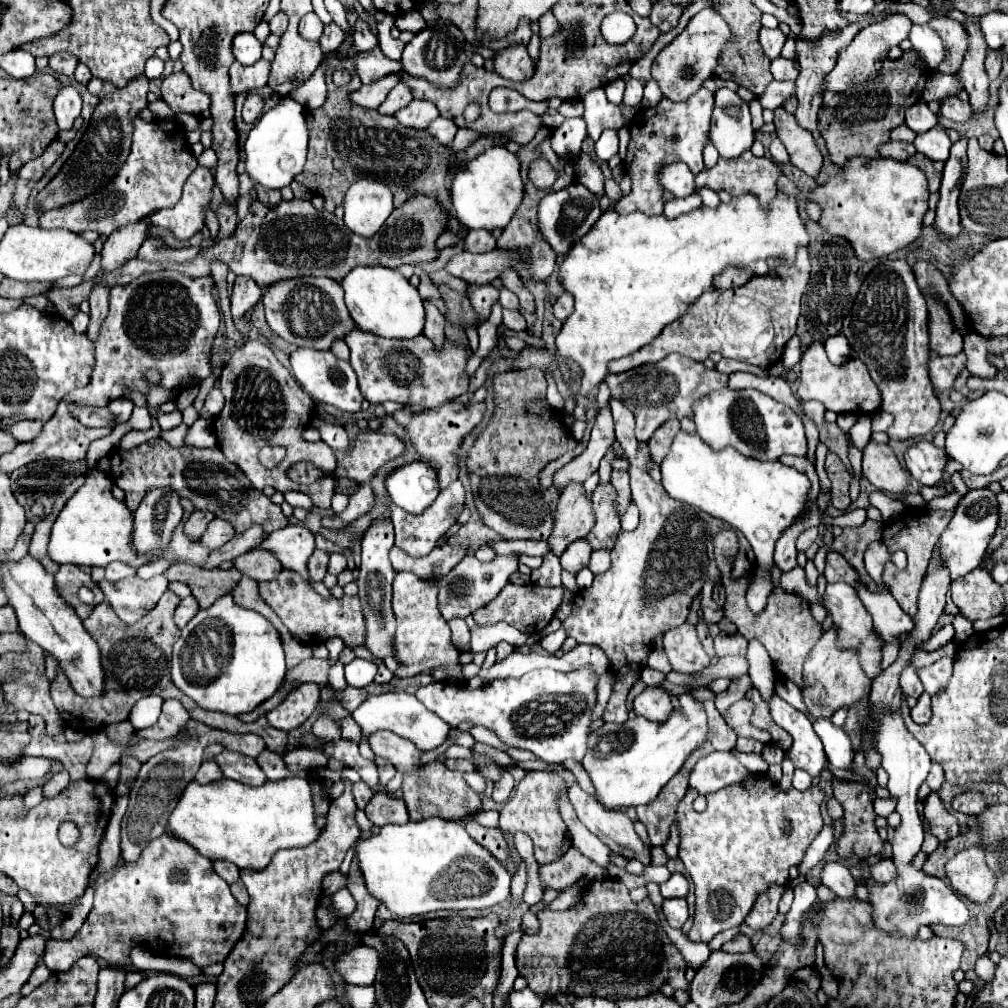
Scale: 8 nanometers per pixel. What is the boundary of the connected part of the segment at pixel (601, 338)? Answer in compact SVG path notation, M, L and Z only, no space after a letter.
M778 192L778 196L770 202L770 208L764 210L758 202L758 198L754 198L752 194L744 194L744 196L734 196L730 200L730 204L720 204L718 208L696 208L688 214L682 214L674 220L668 220L664 218L662 214L660 216L646 216L646 214L640 214L640 212L632 212L632 214L618 214L614 210L608 210L604 212L596 224L588 230L586 236L582 236L578 242L572 244L572 248L568 250L564 262L560 264L560 270L558 270L558 280L562 284L562 288L566 292L570 292L574 296L574 312L570 314L570 318L564 322L560 334L556 336L556 346L558 346L558 354L564 356L564 358L572 358L574 362L578 362L582 366L582 388L580 392L588 392L590 388L598 386L600 382L604 382L604 378L608 376L608 362L614 360L614 358L622 358L626 354L632 354L636 350L640 350L642 346L646 346L648 342L652 342L660 330L668 324L668 322L674 322L676 318L680 318L680 314L684 314L684 310L688 310L688 306L700 298L702 292L714 288L712 284L712 278L724 268L724 266L750 266L754 264L756 260L768 260L768 258L784 258L786 262L794 262L794 256L796 256L796 248L798 246L806 246L808 244L808 232L806 232L806 226L804 222L800 220L800 214L798 214L798 202L794 196L788 196L788 194L782 194Z

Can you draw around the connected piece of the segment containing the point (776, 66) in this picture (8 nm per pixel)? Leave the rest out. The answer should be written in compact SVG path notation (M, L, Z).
M780 56L780 58L772 60L770 70L772 70L772 76L774 76L776 80L790 80L790 82L794 82L794 80L798 78L800 66L798 66L798 62L786 60L786 58Z

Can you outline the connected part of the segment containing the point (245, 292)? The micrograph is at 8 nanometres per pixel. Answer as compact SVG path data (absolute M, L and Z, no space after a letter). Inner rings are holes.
M236 276L234 288L232 288L232 316L234 320L244 318L244 314L262 298L262 288L248 276Z

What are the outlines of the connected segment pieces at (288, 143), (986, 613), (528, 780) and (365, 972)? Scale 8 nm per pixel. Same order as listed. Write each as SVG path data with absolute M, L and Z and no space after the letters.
M290 96L282 98L280 104L268 110L258 124L250 130L244 144L246 150L246 172L254 178L256 184L266 188L288 186L304 168L308 146L308 130L304 120L304 106L292 100Z
M976 568L972 574L954 580L950 590L960 614L970 622L998 616L1004 610L1002 586L992 580L988 570Z
M528 770L522 782L518 784L514 798L510 798L500 810L498 828L504 834L516 834L516 832L528 834L534 842L534 858L538 860L538 864L548 864L548 862L558 860L572 846L568 828L562 822L556 808L556 798L558 794L564 794L564 792L566 792L564 780L556 772Z
M356 946L352 950L346 950L334 960L334 966L338 974L348 982L348 984L358 984L358 986L372 986L376 970L380 968L380 960L376 956L376 950L370 946Z

